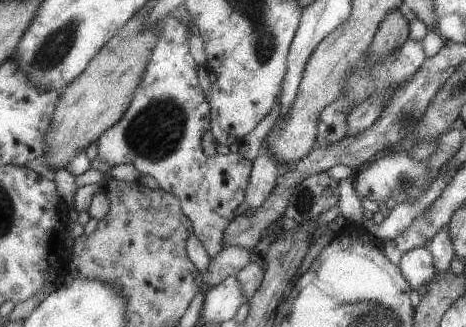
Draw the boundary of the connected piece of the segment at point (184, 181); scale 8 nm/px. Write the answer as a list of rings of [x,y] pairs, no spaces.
[[[167,16],[157,31],[155,45],[150,51],[149,60],[124,116],[112,125],[95,142],[96,154],[100,161],[109,166],[131,164],[141,175],[149,175],[156,181],[161,191],[174,194],[180,202],[184,215],[193,225],[193,235],[202,243],[209,258],[217,256],[224,248],[226,225],[234,219],[233,211],[242,204],[248,187],[249,174],[253,163],[240,156],[234,149],[227,155],[205,155],[200,141],[202,133],[208,129],[208,105],[206,97],[196,79],[196,63],[188,53],[188,33],[174,17]]]

